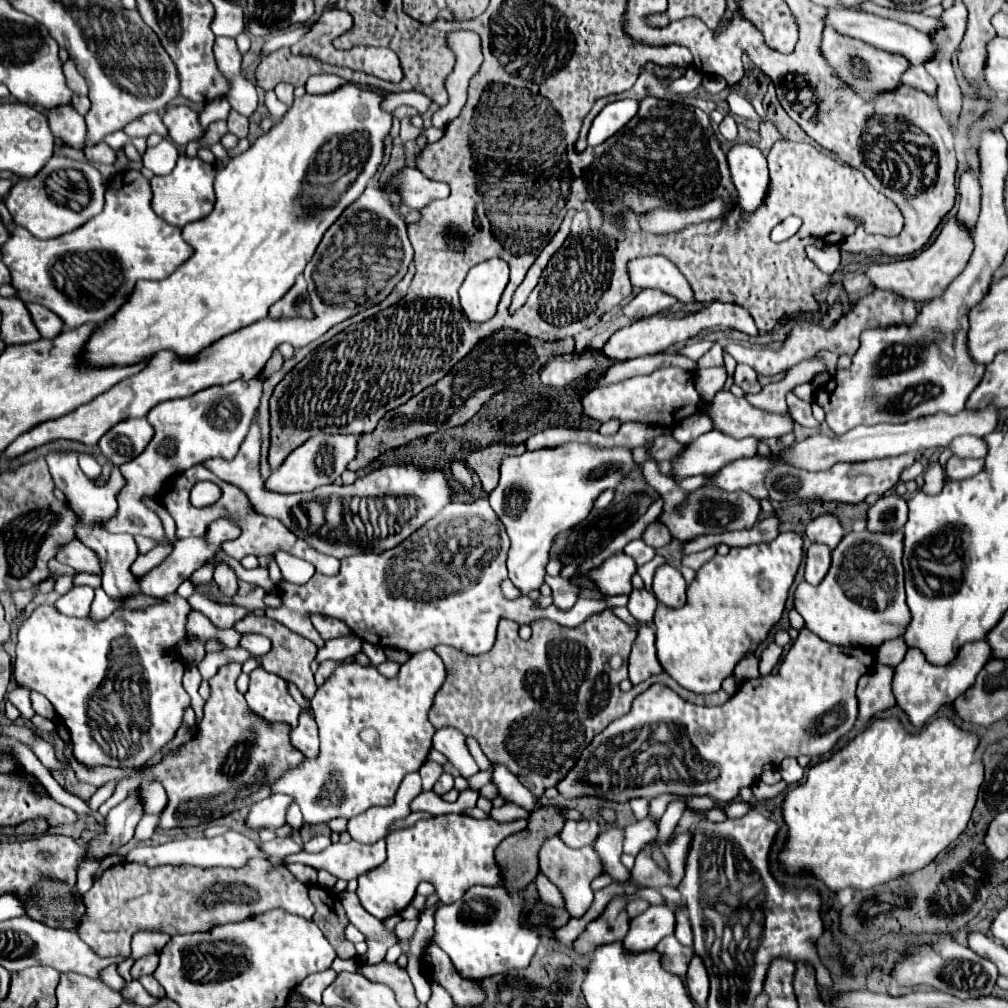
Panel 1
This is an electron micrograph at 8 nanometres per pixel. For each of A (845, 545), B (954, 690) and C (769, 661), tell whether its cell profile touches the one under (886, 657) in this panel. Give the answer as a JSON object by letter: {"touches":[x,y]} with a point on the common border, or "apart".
{"A":{"touches":[888,639]},"B":{"touches":[902,658]},"C":"apart"}

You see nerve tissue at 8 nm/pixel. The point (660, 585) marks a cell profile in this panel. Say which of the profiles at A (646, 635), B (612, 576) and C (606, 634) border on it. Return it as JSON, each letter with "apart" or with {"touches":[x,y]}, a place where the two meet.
{"A":"apart","B":"apart","C":"apart"}

